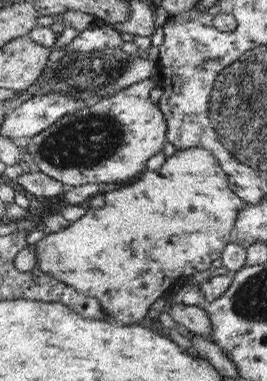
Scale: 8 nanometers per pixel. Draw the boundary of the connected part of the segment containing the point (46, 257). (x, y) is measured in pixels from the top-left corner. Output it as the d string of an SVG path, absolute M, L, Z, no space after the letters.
M189 147L177 151L171 157L165 159L164 164L157 171L145 170L141 178L129 186L115 189L105 193L107 203L100 209L88 209L84 218L73 222L69 228L61 232L52 232L48 234L40 243L36 244L37 266L43 272L58 278L61 282L75 286L85 295L97 297L100 299L106 312L115 316L119 322L127 324L140 324L146 317L149 307L157 298L163 297L177 280L185 276L193 276L197 272L205 272L212 267L211 262L222 256L226 245L231 242L234 225L238 220L238 214L248 205L236 192L230 187L228 174L222 169L216 156L205 147Z

